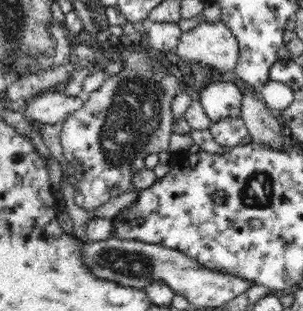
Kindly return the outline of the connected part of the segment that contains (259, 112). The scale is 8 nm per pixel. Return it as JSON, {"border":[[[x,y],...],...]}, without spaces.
{"border":[[[258,90],[242,93],[241,117],[246,123],[252,141],[272,149],[282,147],[282,121],[262,100]]]}

